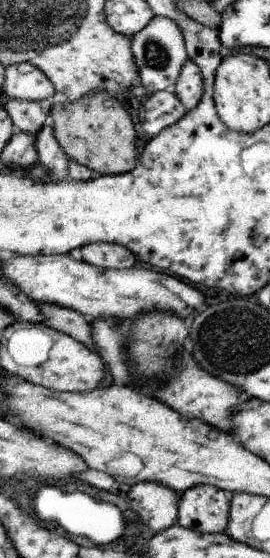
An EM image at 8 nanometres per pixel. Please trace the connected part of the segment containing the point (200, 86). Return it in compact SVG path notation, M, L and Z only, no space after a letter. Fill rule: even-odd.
M188 59L183 66L175 85L175 94L187 111L194 109L200 103L202 94L205 92L204 80L200 68L191 59Z

